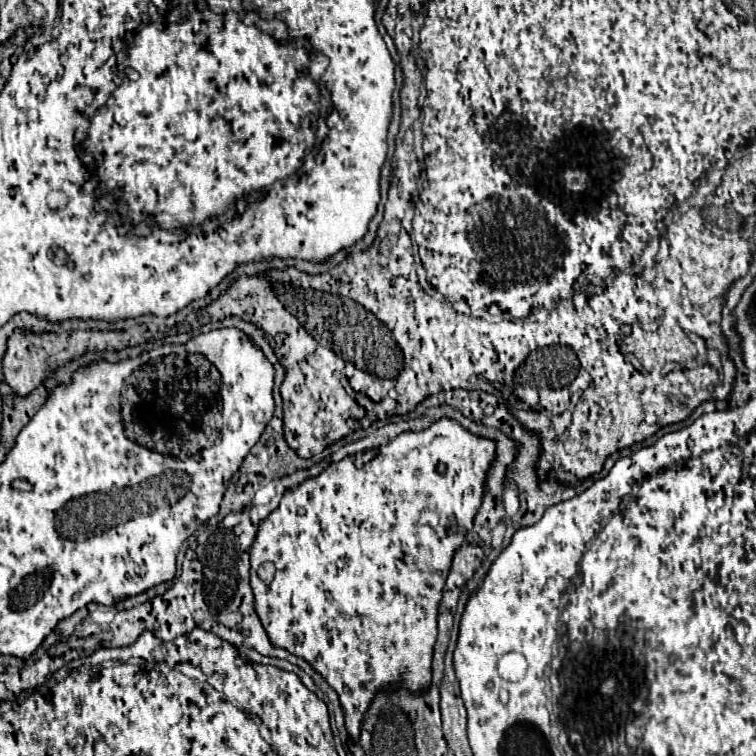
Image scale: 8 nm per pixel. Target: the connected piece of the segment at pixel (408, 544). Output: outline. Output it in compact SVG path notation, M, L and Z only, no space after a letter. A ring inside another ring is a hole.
M440 419L434 421L426 431L408 431L392 439L388 445L380 447L378 453L368 461L362 463L362 457L350 455L344 457L340 463L332 463L324 473L320 473L314 479L304 481L296 489L286 491L282 497L280 505L276 511L272 511L260 525L256 541L250 551L250 585L256 597L256 613L270 637L270 641L276 647L284 647L286 651L302 657L316 669L330 687L336 689L340 695L340 703L344 707L344 717L346 717L346 729L354 741L360 737L360 725L362 717L366 713L366 707L372 703L374 695L378 689L390 687L394 683L402 683L408 687L412 693L420 693L420 689L428 687L430 683L430 663L432 663L432 647L436 641L436 613L438 613L438 603L442 599L442 589L448 577L448 567L452 563L452 557L456 549L462 545L466 531L472 527L472 519L482 503L482 493L484 493L484 479L486 479L486 469L490 467L494 459L494 443L490 439L482 439L460 427L452 419ZM270 561L276 567L276 575L270 585L266 585L258 575L258 563Z

